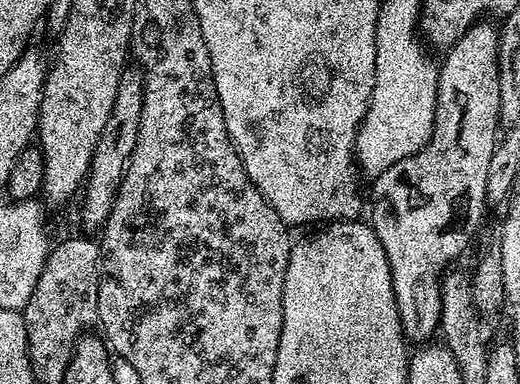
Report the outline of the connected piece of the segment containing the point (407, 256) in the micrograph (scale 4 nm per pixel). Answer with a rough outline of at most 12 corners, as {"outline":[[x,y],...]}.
{"outline":[[499,32],[439,62],[427,146],[373,180],[403,336],[475,238],[501,123]]}

